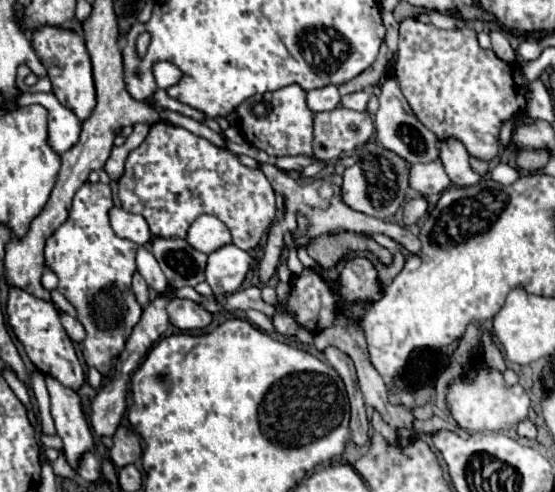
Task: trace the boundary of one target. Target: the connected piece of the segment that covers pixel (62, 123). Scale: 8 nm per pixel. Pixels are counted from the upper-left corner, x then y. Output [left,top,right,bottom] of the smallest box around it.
[19,93,81,155]

